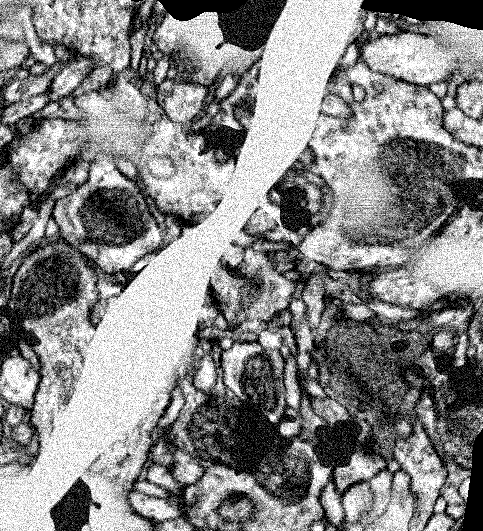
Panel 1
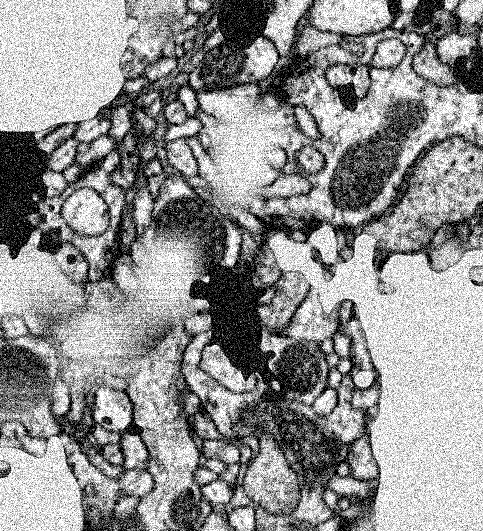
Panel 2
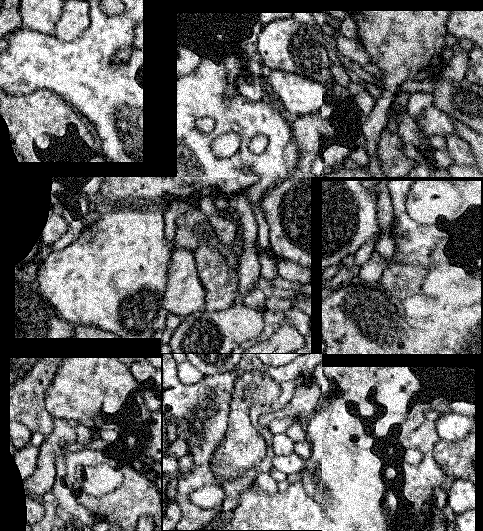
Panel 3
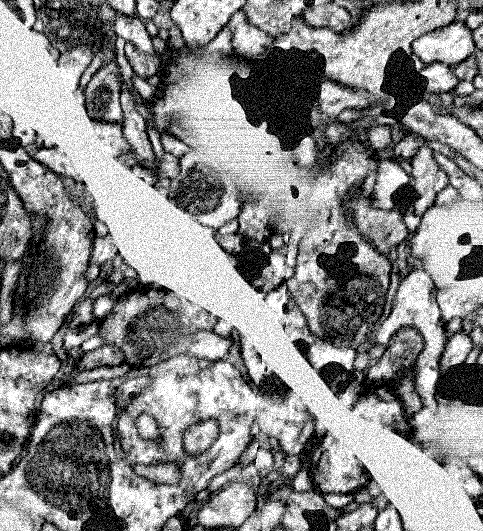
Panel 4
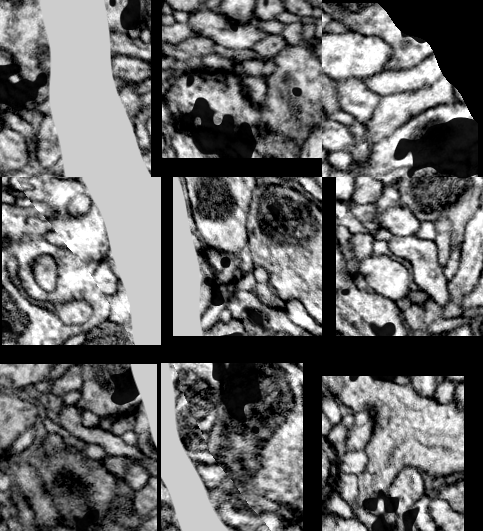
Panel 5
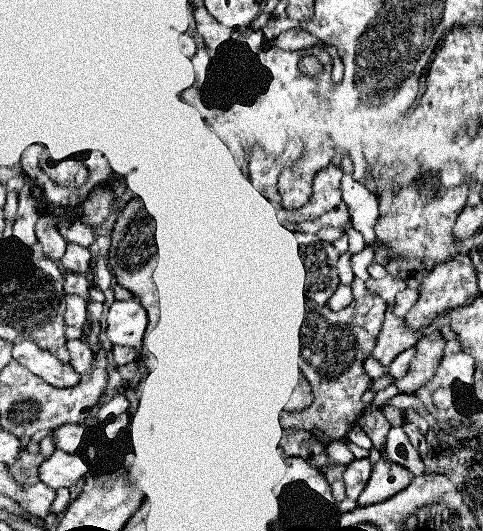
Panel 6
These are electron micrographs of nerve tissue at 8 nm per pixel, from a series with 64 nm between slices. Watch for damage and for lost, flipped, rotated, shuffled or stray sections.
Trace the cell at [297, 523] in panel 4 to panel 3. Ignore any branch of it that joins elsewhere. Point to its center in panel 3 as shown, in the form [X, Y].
[310, 132]

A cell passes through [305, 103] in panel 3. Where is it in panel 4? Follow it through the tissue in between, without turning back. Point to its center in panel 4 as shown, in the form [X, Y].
[227, 506]

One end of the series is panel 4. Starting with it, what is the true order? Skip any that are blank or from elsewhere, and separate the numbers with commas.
4, 5, 1, 6, 2, 3

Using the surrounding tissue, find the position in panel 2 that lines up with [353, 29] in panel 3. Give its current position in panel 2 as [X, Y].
[167, 43]

